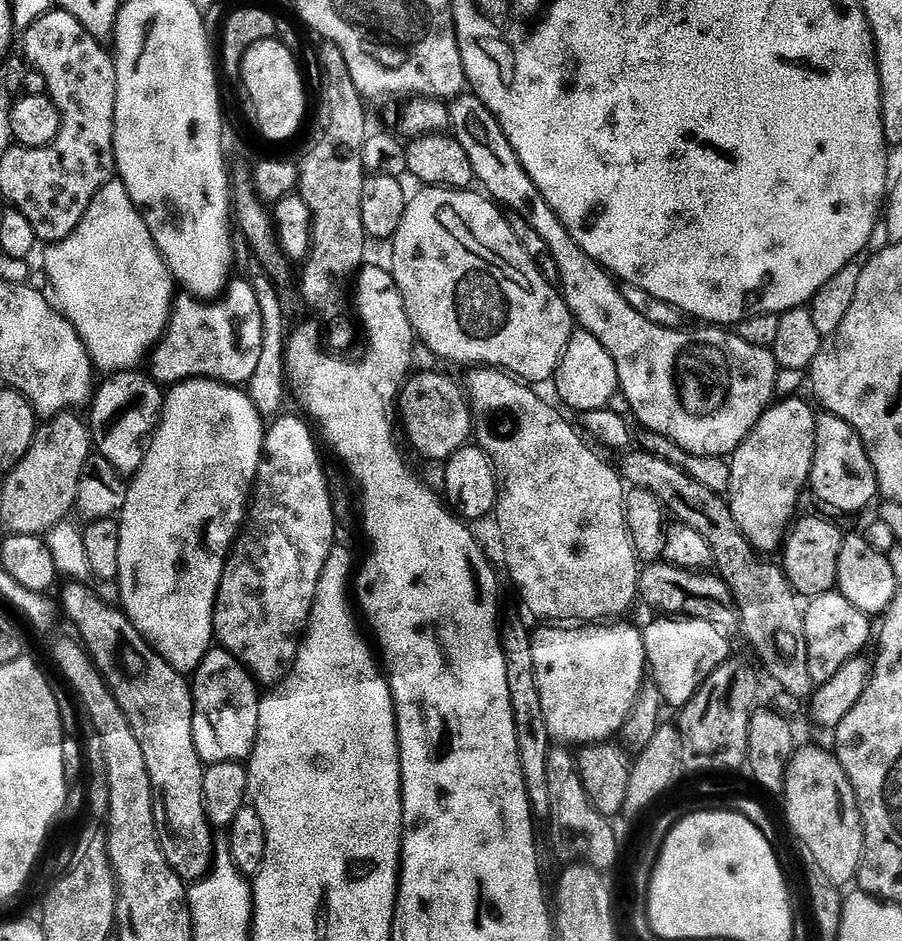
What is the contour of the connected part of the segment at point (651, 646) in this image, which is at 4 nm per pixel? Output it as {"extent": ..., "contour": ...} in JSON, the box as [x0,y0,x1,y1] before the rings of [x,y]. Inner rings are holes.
{"extent":[642,618,728,710],"contour":[[[687,618],[656,619],[660,620],[652,620],[642,628],[650,676],[656,679],[654,688],[659,699],[680,710],[696,697],[697,690],[716,670],[728,663],[728,640],[719,632],[721,629],[710,622]]]}

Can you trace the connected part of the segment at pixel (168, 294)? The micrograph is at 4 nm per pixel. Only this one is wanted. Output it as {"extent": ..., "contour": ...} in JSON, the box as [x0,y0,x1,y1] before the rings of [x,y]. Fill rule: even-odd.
{"extent":[44,178,174,374],"contour":[[[114,178],[102,186],[76,229],[47,250],[44,272],[56,291],[55,303],[76,327],[77,334],[88,347],[88,356],[93,365],[97,369],[105,368],[108,374],[139,369],[139,364],[143,360],[145,363],[146,357],[160,343],[172,318],[174,277],[146,226],[143,212],[130,198],[124,183]]]}

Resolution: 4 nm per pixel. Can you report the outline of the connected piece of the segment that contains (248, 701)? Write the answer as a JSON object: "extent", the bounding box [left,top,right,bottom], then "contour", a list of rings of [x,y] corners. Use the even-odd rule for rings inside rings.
{"extent":[190,648,261,765],"contour":[[[209,648],[204,661],[190,680],[192,690],[192,733],[194,746],[205,765],[218,762],[244,762],[252,755],[258,734],[261,689],[240,659],[225,648]]]}

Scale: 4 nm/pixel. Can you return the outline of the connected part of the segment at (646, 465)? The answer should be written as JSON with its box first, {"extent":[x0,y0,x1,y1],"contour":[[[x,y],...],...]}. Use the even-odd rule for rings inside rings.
{"extent":[618,450,814,698],"contour":[[[628,450],[623,453],[624,461],[621,464],[618,464],[618,471],[623,477],[625,481],[631,487],[641,488],[642,490],[646,490],[650,494],[654,494],[654,498],[660,501],[661,505],[669,513],[672,512],[676,515],[675,519],[679,521],[679,523],[686,524],[693,528],[694,530],[698,530],[702,534],[702,538],[706,538],[706,542],[710,546],[710,550],[712,551],[712,559],[714,561],[715,571],[718,573],[721,580],[726,582],[726,586],[732,591],[732,599],[734,601],[735,611],[740,611],[740,626],[744,630],[749,642],[754,646],[755,650],[758,652],[759,658],[764,662],[768,672],[773,676],[774,679],[780,683],[779,687],[783,689],[785,692],[789,692],[790,695],[797,698],[808,698],[811,697],[814,691],[814,685],[812,679],[810,678],[810,666],[808,665],[808,647],[806,646],[806,614],[808,613],[808,602],[809,597],[803,596],[801,592],[796,591],[795,588],[792,587],[792,584],[789,582],[785,571],[776,563],[764,565],[760,559],[762,559],[761,553],[757,551],[754,547],[752,541],[745,538],[742,534],[742,530],[738,526],[738,522],[734,522],[734,514],[732,513],[732,505],[729,503],[727,499],[721,493],[715,492],[714,490],[706,490],[706,486],[702,486],[702,482],[698,482],[694,478],[690,478],[687,474],[684,473],[678,465],[672,463],[671,459],[665,458],[664,460],[660,456],[655,456],[652,452],[632,452],[633,450]]]}

